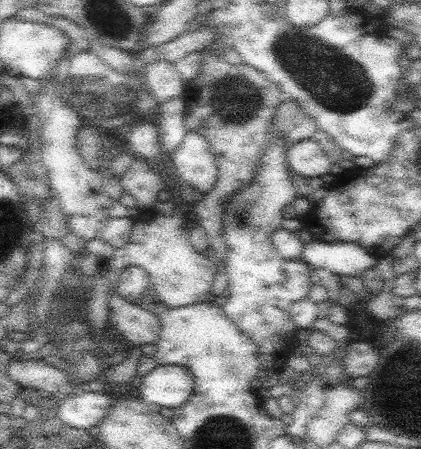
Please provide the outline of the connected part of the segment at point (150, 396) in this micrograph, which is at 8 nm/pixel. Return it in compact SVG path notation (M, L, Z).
M157 365L137 381L136 395L149 405L162 408L181 407L193 397L193 374L185 366Z

